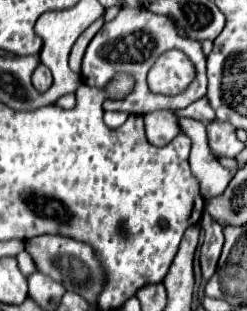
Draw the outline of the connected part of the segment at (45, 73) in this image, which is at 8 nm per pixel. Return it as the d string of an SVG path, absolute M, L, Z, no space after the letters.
M40 63L40 65L34 69L34 73L32 73L32 85L34 85L38 91L46 91L46 89L50 87L50 83L52 83L50 71L48 71L46 65Z

